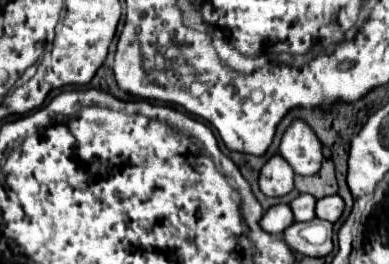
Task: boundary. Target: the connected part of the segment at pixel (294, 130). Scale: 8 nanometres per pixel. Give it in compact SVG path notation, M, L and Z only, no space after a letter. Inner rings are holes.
M300 118L292 120L280 142L280 154L300 176L312 176L322 168L322 142Z

